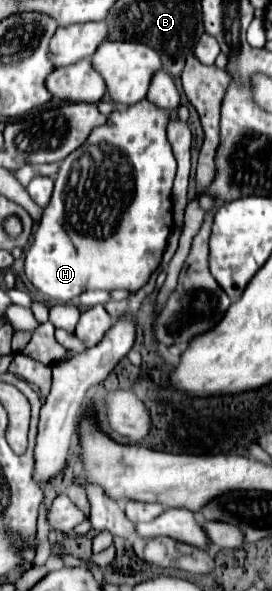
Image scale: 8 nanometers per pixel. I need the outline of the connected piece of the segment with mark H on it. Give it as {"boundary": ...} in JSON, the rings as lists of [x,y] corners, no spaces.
{"boundary":[[[150,100],[136,102],[134,106],[128,106],[128,108],[118,108],[108,116],[106,124],[102,124],[102,126],[98,126],[90,132],[88,140],[78,150],[74,150],[74,154],[66,156],[60,162],[60,170],[58,170],[58,176],[54,180],[52,200],[44,208],[42,222],[36,226],[32,246],[26,252],[26,264],[24,264],[26,266],[26,276],[30,278],[30,282],[34,284],[36,290],[40,290],[42,294],[46,294],[48,298],[52,298],[56,302],[66,304],[66,302],[72,302],[76,296],[80,296],[86,290],[118,290],[118,288],[124,288],[124,290],[136,292],[148,282],[150,274],[160,264],[160,258],[162,258],[164,248],[166,248],[168,234],[172,230],[172,194],[170,192],[172,192],[172,182],[174,182],[174,176],[176,176],[176,158],[174,158],[172,146],[166,138],[168,118],[170,118],[170,112],[166,108],[158,108]]]}

